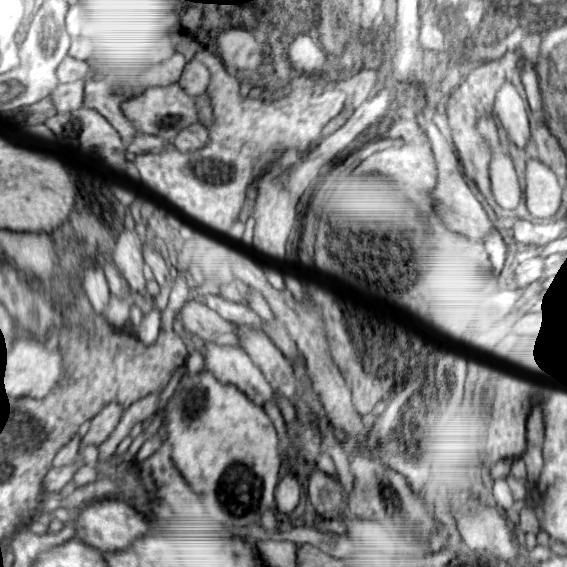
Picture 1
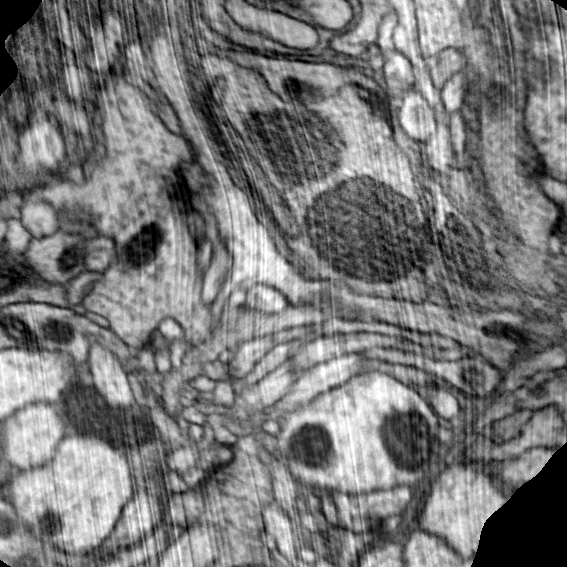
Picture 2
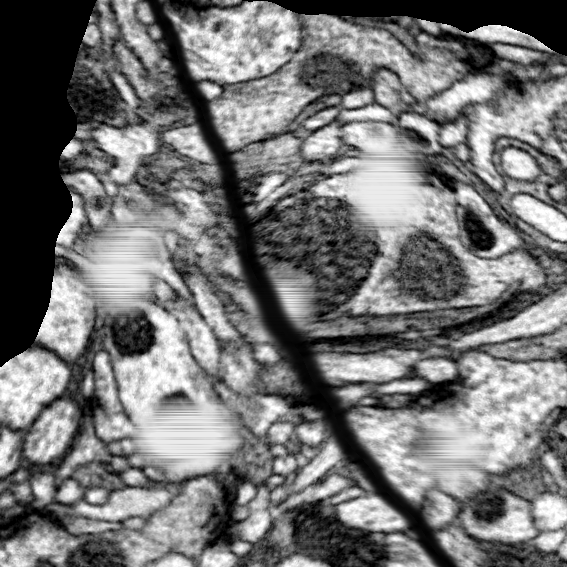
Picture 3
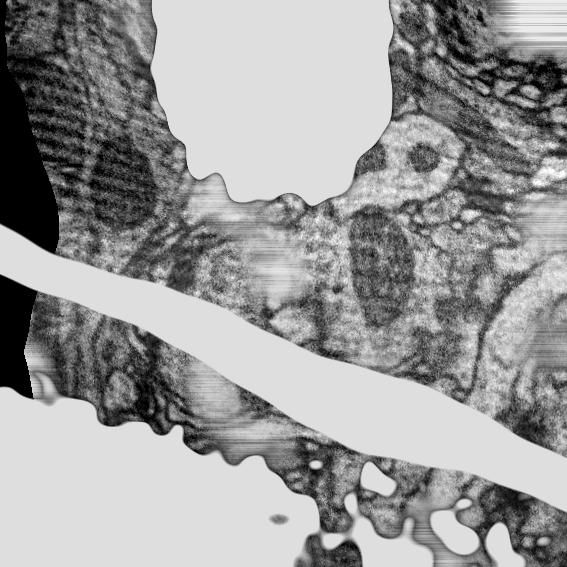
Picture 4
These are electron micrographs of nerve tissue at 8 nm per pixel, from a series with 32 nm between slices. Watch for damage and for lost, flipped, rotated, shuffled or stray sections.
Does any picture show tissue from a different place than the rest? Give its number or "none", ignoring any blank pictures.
4

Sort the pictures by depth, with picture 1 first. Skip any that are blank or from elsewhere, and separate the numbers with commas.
1, 2, 3

